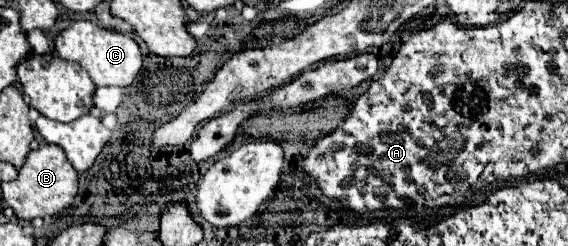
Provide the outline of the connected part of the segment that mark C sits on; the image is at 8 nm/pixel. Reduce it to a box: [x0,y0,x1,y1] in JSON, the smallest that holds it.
[55,20,143,86]

